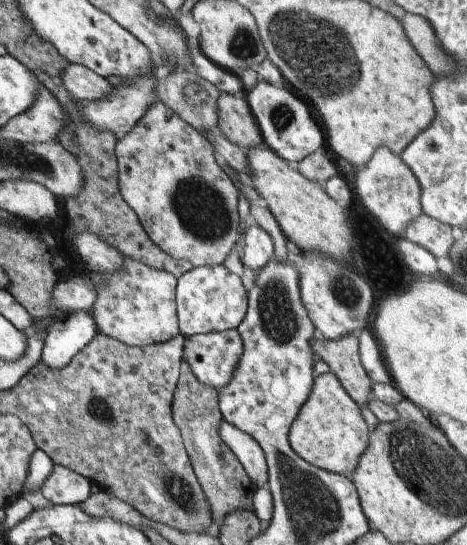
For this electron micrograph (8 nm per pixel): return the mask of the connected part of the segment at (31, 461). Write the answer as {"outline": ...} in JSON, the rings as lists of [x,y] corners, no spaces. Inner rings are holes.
{"outline":[[[36,448],[28,458],[26,477],[19,496],[22,496],[29,504],[45,504],[45,498],[41,498],[41,494],[37,490],[40,490],[41,484],[49,476],[52,465],[51,459],[42,450]]]}

